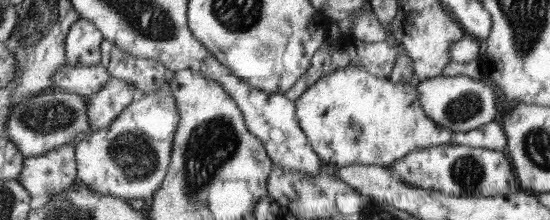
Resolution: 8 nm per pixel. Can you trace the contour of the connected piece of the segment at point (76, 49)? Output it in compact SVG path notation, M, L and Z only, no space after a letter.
M87 19L77 21L67 36L67 61L72 66L101 63L103 33Z

